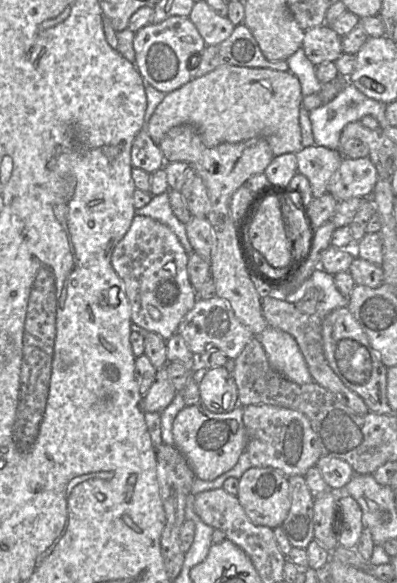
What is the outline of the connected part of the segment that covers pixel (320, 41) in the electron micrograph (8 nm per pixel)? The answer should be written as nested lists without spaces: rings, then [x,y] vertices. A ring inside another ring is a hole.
[[[324,23],[305,31],[302,48],[316,66],[335,62],[343,54],[342,37]]]

